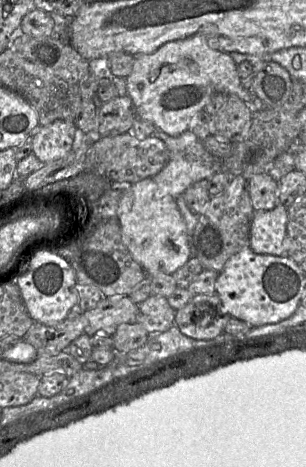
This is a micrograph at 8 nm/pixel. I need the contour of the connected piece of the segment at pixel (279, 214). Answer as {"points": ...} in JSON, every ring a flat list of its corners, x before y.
{"points":[[278,203,273,209,255,211,249,233,249,247,257,254,285,255,287,208]]}

